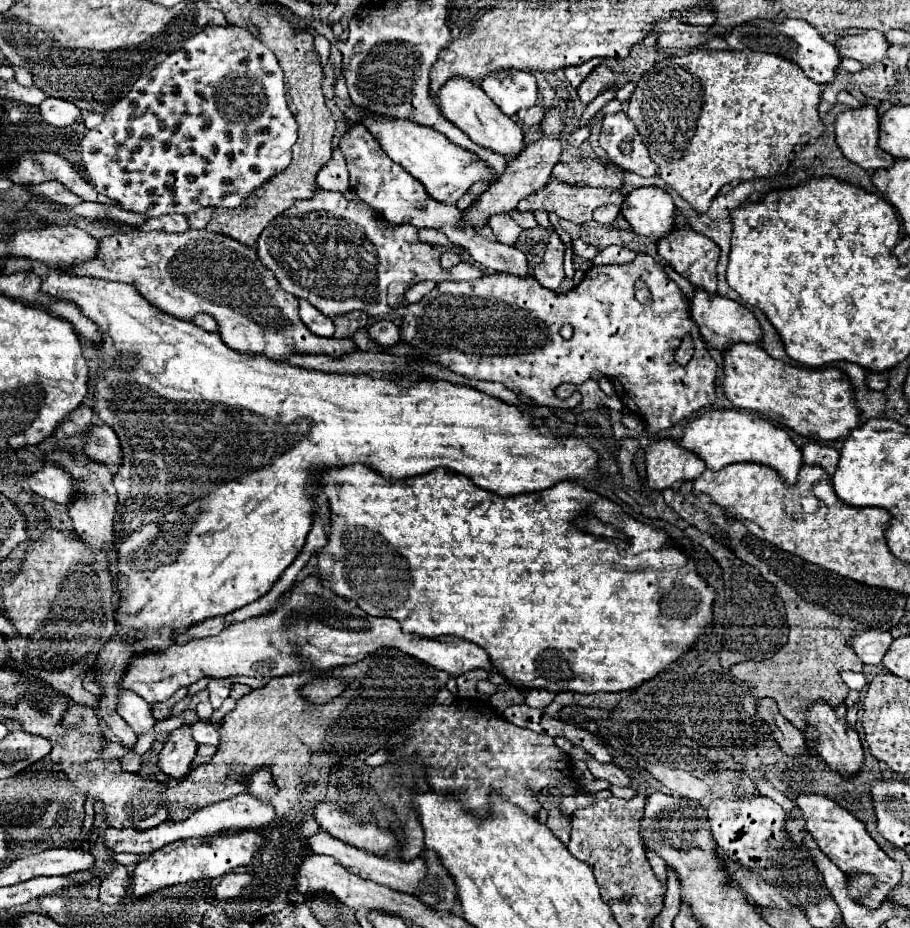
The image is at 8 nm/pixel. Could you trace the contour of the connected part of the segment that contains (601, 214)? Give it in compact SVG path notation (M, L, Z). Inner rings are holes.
M601 205L595 213L593 219L601 225L611 225L615 221L615 217L619 215L619 207L617 205Z

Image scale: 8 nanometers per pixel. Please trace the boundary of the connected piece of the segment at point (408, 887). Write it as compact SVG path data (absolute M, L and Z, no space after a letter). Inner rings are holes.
M323 831L315 833L315 835L309 839L309 849L315 851L315 853L323 853L323 855L335 857L343 867L347 867L347 869L353 871L353 873L361 873L361 875L365 875L367 879L375 879L377 883L383 883L383 885L387 885L387 887L393 887L393 889L397 889L397 891L411 893L411 895L413 895L413 891L415 891L415 885L419 883L419 879L421 879L423 873L425 873L425 869L423 869L425 865L423 865L423 859L421 859L421 857L417 857L417 859L413 859L413 861L409 861L409 863L383 859L383 857L377 857L377 855L373 855L373 853L367 853L367 851L363 853L361 849L357 849L357 847L353 847L353 845L349 845L349 843L343 843L341 839L333 839L331 835L327 835L327 833L323 833Z

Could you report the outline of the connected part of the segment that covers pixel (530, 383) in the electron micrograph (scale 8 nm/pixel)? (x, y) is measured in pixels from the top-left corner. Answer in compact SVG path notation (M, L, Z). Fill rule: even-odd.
M639 253L637 259L627 265L591 267L581 285L571 289L567 295L557 295L555 291L541 287L533 277L521 279L507 273L491 273L475 281L441 281L421 301L405 307L401 337L405 343L411 343L423 353L441 353L427 355L427 361L449 367L451 371L471 379L503 383L513 393L525 393L545 407L577 407L581 401L579 393L571 393L567 399L559 399L555 389L563 383L581 385L593 371L601 371L615 385L615 391L625 409L649 421L649 435L681 423L703 405L715 401L717 365L705 349L705 341L697 325L689 317L681 289L665 275L661 265L645 253ZM639 277L651 291L649 305L641 305L635 299L633 287ZM565 323L573 325L573 337L569 341L559 335L559 329ZM685 335L693 337L695 353L685 367L679 367L675 363L675 351Z

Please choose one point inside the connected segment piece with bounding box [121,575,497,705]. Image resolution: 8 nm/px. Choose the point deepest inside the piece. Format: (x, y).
(316, 630)

